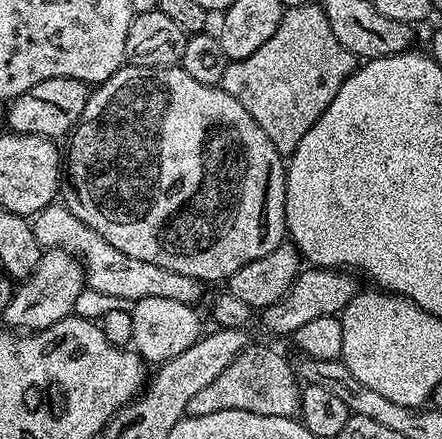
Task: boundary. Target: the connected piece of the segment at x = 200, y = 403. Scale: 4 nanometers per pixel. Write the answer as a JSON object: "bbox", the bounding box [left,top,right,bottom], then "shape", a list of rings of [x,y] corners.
{"bbox":[187,346,301,417],"shape":[[[249,346],[240,352],[214,382],[195,397],[190,398],[187,415],[218,414],[218,410],[246,410],[250,414],[263,416],[295,417],[300,411],[301,381],[293,365],[288,365],[284,356],[279,356],[272,348]]]}

